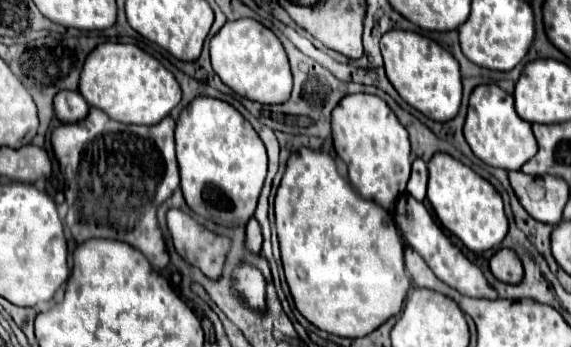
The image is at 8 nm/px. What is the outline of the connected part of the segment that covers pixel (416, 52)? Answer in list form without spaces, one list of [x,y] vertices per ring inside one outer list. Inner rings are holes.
[[[388,31],[380,41],[386,75],[398,95],[432,121],[450,121],[458,115],[462,99],[462,77],[458,61],[436,41],[414,31]]]

